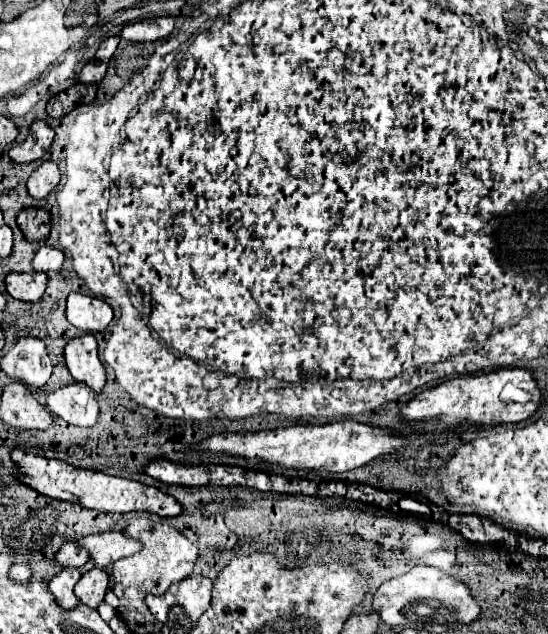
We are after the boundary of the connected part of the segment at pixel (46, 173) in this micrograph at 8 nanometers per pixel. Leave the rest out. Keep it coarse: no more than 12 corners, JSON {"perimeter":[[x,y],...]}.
{"perimeter":[[44,161],[28,179],[28,193],[46,199],[60,181],[54,161]]}

